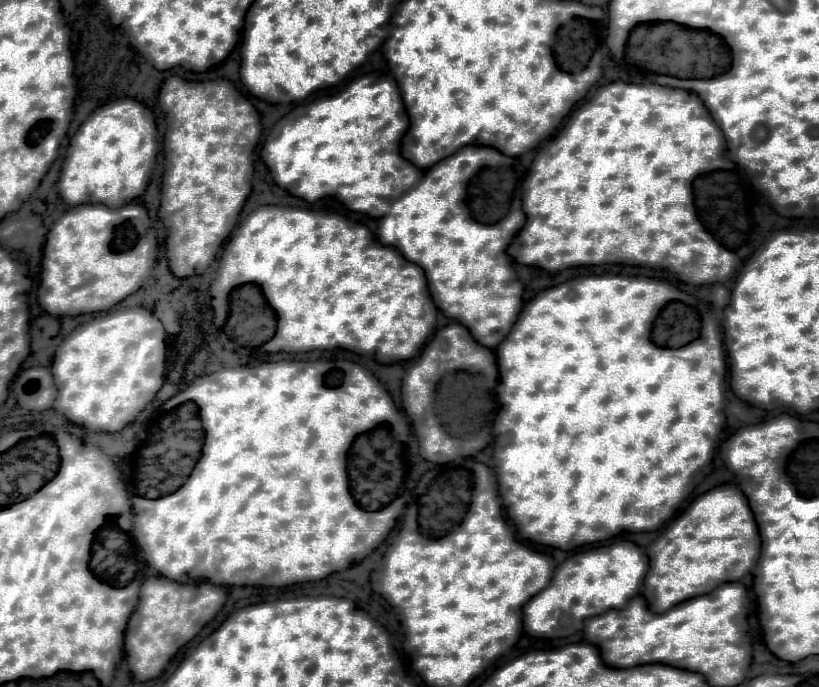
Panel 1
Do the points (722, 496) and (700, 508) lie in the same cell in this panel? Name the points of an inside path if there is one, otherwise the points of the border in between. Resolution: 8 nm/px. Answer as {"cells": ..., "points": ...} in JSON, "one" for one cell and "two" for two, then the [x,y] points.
{"cells":"one","points":[[709,505]]}

